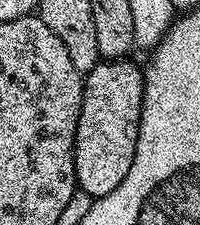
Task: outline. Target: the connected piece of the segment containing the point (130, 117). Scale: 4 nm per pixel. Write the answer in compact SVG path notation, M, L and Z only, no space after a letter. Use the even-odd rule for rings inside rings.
M104 59L96 63L83 76L84 96L78 117L76 130L76 148L72 156L76 166L76 185L79 190L92 196L93 200L106 197L106 193L114 193L118 185L122 185L122 177L130 173L130 165L134 161L136 142L140 132L140 110L144 104L144 73L131 63L132 59Z

